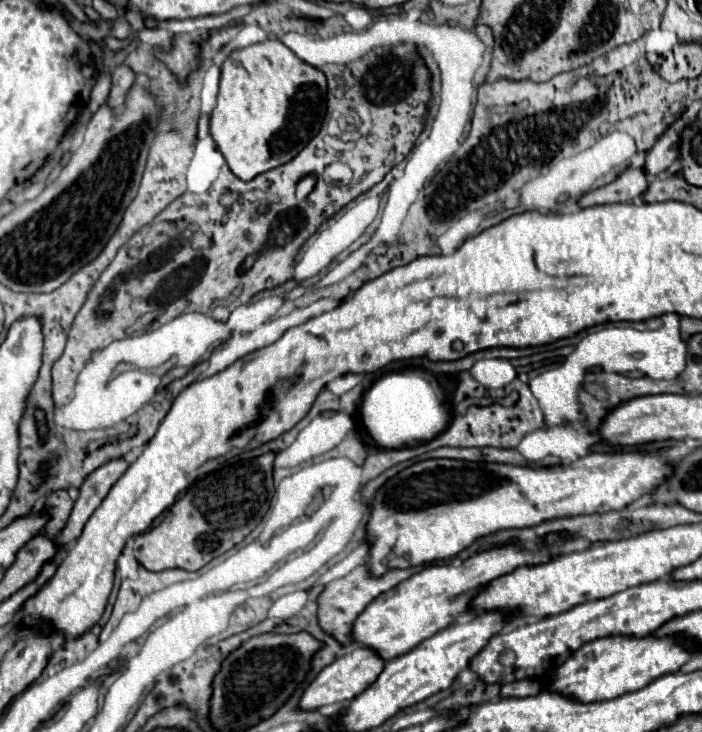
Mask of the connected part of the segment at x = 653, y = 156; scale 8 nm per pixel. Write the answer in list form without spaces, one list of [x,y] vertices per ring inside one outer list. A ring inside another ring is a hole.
[[[669,128],[657,140],[657,144],[649,150],[649,156],[645,162],[647,174],[659,174],[679,158],[679,140],[681,140],[681,130],[675,130],[675,128]]]

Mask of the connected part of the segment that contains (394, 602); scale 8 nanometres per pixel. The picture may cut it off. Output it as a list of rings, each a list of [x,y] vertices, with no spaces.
[[[549,534],[545,540],[545,550],[533,554],[523,552],[519,546],[501,546],[491,548],[487,552],[475,554],[473,558],[461,564],[441,564],[441,566],[427,566],[421,572],[413,574],[391,592],[377,596],[355,620],[353,624],[353,640],[361,642],[363,646],[371,648],[383,660],[393,660],[423,640],[433,636],[435,632],[447,628],[459,614],[469,612],[471,598],[481,592],[487,582],[499,578],[507,572],[513,572],[517,566],[523,564],[539,564],[551,558],[551,548],[557,544],[557,536]]]

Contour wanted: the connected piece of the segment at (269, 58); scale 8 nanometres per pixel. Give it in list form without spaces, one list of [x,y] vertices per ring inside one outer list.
[[[265,40],[247,48],[235,50],[223,62],[223,76],[217,96],[217,106],[211,112],[211,136],[225,156],[231,172],[241,180],[253,180],[271,168],[293,160],[307,142],[319,132],[327,108],[327,80],[319,68],[297,58],[281,40]]]

